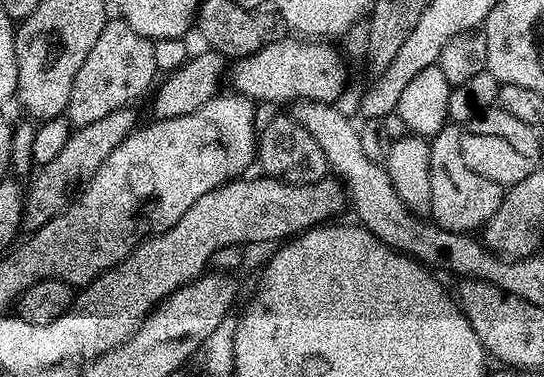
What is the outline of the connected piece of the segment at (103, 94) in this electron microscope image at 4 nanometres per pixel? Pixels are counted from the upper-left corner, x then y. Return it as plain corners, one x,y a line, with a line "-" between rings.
122,19
108,20
97,43
93,43
93,51
85,55
85,63
81,63
77,79
73,79
73,91
69,91
65,114
72,126
97,123
97,119
105,119
109,111
128,108
135,103
131,101
137,100
147,88
150,90
159,73
157,59
153,59
154,46
151,38
137,35
137,31

